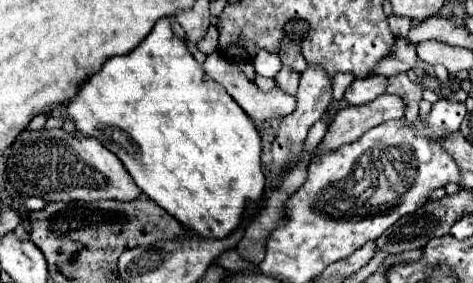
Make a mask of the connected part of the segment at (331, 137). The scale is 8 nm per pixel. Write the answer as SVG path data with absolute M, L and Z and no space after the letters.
M382 94L376 100L360 106L346 106L336 110L332 122L328 124L326 136L310 152L310 160L320 154L334 152L344 144L352 144L370 128L384 124L386 120L402 120L406 112L406 102L394 94Z

